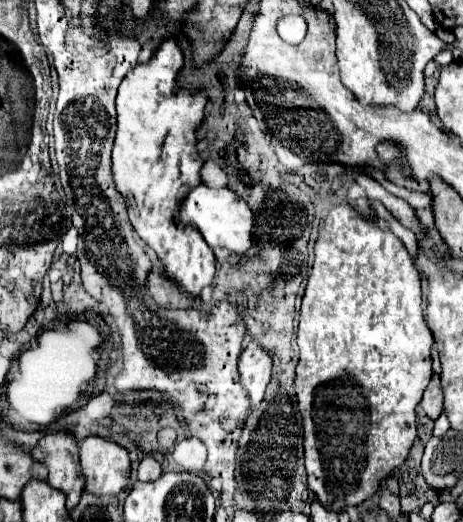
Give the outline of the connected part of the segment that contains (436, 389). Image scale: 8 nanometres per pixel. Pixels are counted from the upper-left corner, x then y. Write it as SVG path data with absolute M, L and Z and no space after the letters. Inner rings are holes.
M434 374L428 388L424 390L424 398L420 402L422 410L426 412L426 416L430 416L432 420L436 420L442 414L442 402L444 402L444 392L442 392L442 382L440 376Z

